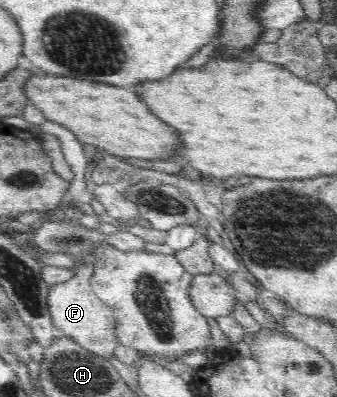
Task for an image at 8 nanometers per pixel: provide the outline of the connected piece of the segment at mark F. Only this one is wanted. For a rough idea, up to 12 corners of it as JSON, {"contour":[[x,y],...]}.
{"contour":[[93,261],[54,284],[54,326],[84,350],[110,360],[113,310],[92,290]]}

